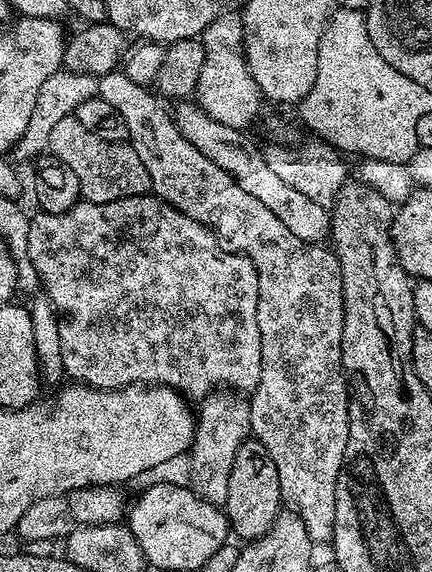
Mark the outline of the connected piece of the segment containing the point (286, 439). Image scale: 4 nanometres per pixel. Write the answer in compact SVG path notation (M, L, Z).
M112 72L104 74L99 78L99 97L105 100L105 104L109 104L117 112L121 112L121 117L125 120L127 128L129 145L137 152L137 156L141 156L141 164L145 164L145 172L149 172L151 190L155 197L164 198L170 206L177 208L185 216L197 220L202 226L209 227L215 233L215 239L219 241L222 249L227 250L231 254L247 255L247 259L257 268L257 288L259 289L257 328L261 328L261 380L257 384L257 388L250 391L249 394L251 403L251 432L254 441L265 444L265 452L269 452L269 456L273 456L273 464L277 464L277 476L281 480L283 497L289 503L290 509L298 514L299 519L305 524L312 543L330 543L331 533L335 527L337 488L345 474L345 463L348 459L347 441L351 439L351 424L353 421L353 394L349 389L349 375L343 369L343 321L345 320L345 308L343 307L341 264L337 260L334 249L328 248L323 244L299 240L293 232L289 232L289 228L285 228L285 224L281 224L281 220L277 220L277 216L273 216L273 212L269 212L269 208L265 208L265 204L261 204L261 200L255 199L254 196L249 196L249 192L245 192L245 188L241 188L241 184L237 184L237 180L233 180L233 176L229 176L229 172L225 172L225 168L217 168L217 164L213 164L213 160L209 160L209 156L204 156L201 152L197 152L197 148L193 148L193 144L189 144L189 140L185 140L185 136L181 136L172 111L170 109L166 110L162 106L164 103L154 93L151 95L151 92L146 86L133 84L133 80L129 80L129 76L125 72Z

